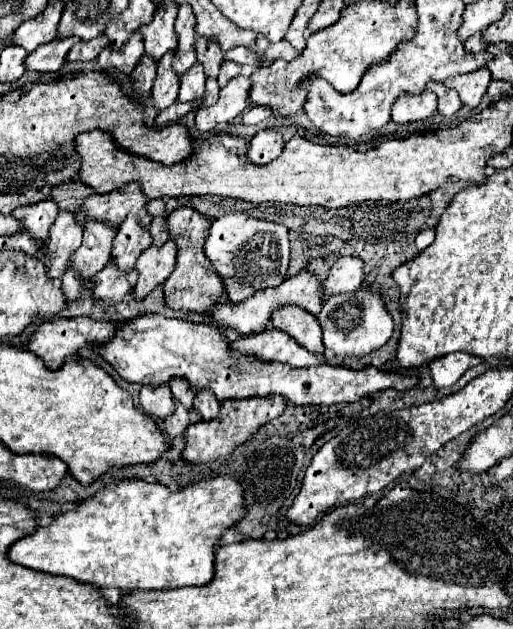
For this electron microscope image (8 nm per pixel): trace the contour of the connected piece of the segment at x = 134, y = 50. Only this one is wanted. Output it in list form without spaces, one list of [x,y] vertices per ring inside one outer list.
[[[135,31],[129,41],[125,43],[125,47],[121,47],[121,51],[111,51],[111,47],[105,47],[99,55],[99,63],[101,65],[115,65],[121,73],[131,73],[135,63],[141,59],[143,55],[143,47],[141,47],[141,33]]]

